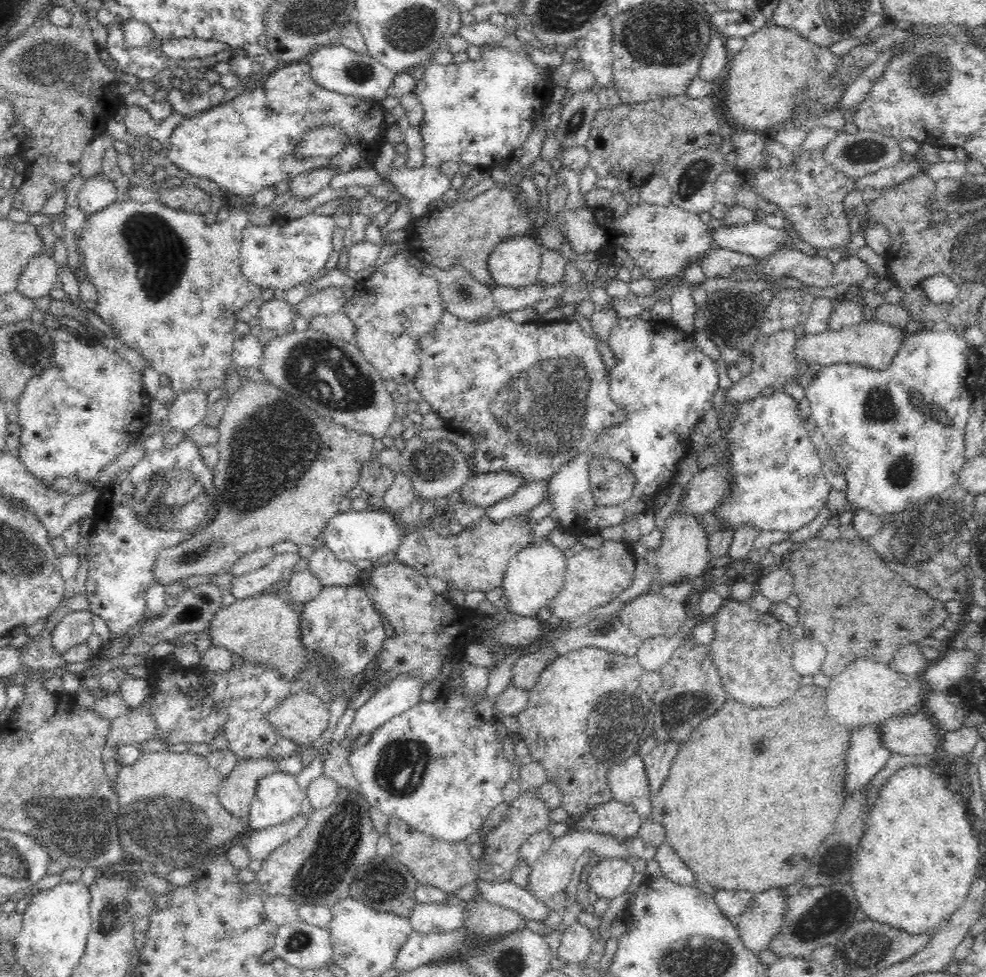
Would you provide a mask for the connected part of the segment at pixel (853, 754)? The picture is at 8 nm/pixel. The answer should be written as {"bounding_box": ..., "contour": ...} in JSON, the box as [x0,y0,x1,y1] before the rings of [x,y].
{"bounding_box":[844,724,890,796],"contour":[[[879,724],[858,726],[852,730],[848,760],[846,760],[846,792],[844,796],[852,796],[854,792],[864,790],[867,784],[888,764],[890,752],[879,737]]]}

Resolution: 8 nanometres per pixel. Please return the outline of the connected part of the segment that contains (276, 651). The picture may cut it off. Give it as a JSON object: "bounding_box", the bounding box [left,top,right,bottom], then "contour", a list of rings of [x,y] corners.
{"bounding_box":[208,594,310,680],"contour":[[[282,594],[236,599],[218,610],[208,623],[212,647],[222,647],[234,657],[277,670],[284,680],[298,676],[310,662],[300,639],[300,614],[294,611],[294,606]]]}

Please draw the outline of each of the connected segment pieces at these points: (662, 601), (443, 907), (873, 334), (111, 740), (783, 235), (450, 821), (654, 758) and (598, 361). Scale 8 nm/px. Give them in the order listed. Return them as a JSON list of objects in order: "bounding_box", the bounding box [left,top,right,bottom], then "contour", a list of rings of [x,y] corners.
[{"bounding_box":[619,590,687,638],"contour":[[[650,590],[626,603],[619,612],[622,622],[640,638],[673,635],[687,619],[685,602],[676,602]]]},{"bounding_box":[408,902,467,934],"contour":[[[417,902],[408,920],[419,934],[448,934],[465,926],[467,909],[463,904]]]},{"bounding_box":[794,319,907,370],"contour":[[[866,319],[854,326],[844,327],[837,331],[805,334],[797,339],[794,352],[800,363],[811,364],[812,368],[845,363],[886,370],[891,366],[907,334],[904,327],[890,326]]]},{"bounding_box":[106,699,156,747],"contour":[[[146,699],[140,706],[130,708],[126,714],[111,720],[106,745],[121,747],[155,738],[156,723],[148,708],[150,708],[150,699]]]},{"bounding_box":[712,221,791,257],"contour":[[[754,221],[742,226],[721,225],[712,229],[713,246],[756,257],[771,255],[784,245],[791,245],[786,231],[770,227],[765,221]]]},{"bounding_box":[349,659,512,843],"contour":[[[461,659],[460,663],[462,664],[462,680],[464,683],[461,687],[456,689],[450,689],[447,686],[443,688],[441,694],[444,694],[444,690],[448,691],[448,696],[446,696],[444,704],[432,704],[432,706],[430,706],[430,703],[418,703],[416,706],[406,710],[406,712],[394,716],[394,718],[391,718],[388,722],[385,722],[371,733],[370,740],[364,744],[363,747],[358,747],[351,751],[349,756],[349,763],[355,779],[360,783],[361,792],[370,803],[370,806],[387,814],[389,817],[394,816],[407,822],[412,828],[416,828],[426,835],[435,836],[436,839],[447,840],[450,843],[460,843],[460,841],[465,841],[470,834],[474,835],[477,830],[484,828],[491,810],[504,801],[504,787],[510,782],[510,778],[512,778],[510,775],[512,766],[510,765],[509,758],[504,757],[502,744],[499,744],[502,737],[500,737],[498,731],[495,730],[495,720],[489,722],[483,720],[482,716],[477,714],[474,707],[472,707],[470,700],[466,699],[468,696],[472,696],[472,694],[480,695],[485,692],[486,687],[488,686],[489,667],[474,666],[463,659]]]},{"bounding_box":[643,741,680,797],"contour":[[[674,741],[656,744],[647,755],[643,756],[652,797],[662,788],[672,764],[671,760],[678,754],[680,744]]]},{"bounding_box":[411,310,624,484],"contour":[[[444,310],[440,322],[434,330],[422,336],[418,340],[418,356],[420,369],[411,387],[420,391],[423,399],[430,403],[431,412],[437,414],[444,422],[444,426],[456,433],[468,434],[474,439],[474,459],[467,460],[472,467],[473,474],[486,474],[488,472],[513,472],[523,478],[523,484],[540,482],[554,476],[561,466],[572,460],[578,454],[587,452],[587,449],[598,439],[598,436],[609,426],[624,421],[624,409],[618,407],[609,394],[608,370],[605,369],[604,361],[600,356],[597,338],[589,333],[585,327],[586,323],[579,323],[578,320],[561,319],[558,322],[548,324],[516,323],[510,319],[509,313],[496,312],[487,323],[476,323],[472,320],[458,319],[450,312]]]}]

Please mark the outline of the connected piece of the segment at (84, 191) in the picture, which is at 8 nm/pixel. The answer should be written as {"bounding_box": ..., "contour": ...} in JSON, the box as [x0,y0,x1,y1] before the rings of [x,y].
{"bounding_box":[77,172,117,215],"contour":[[[103,172],[85,180],[77,194],[78,206],[86,215],[96,214],[116,200],[117,189]]]}

